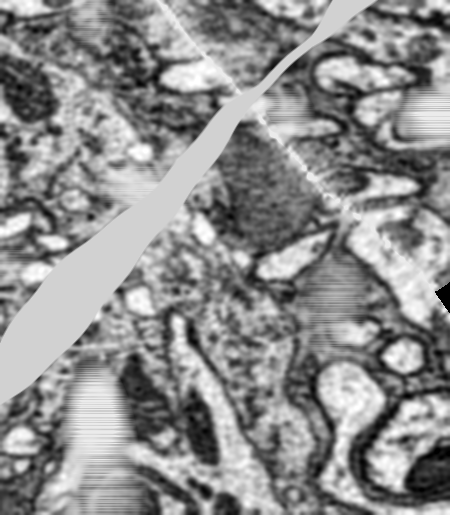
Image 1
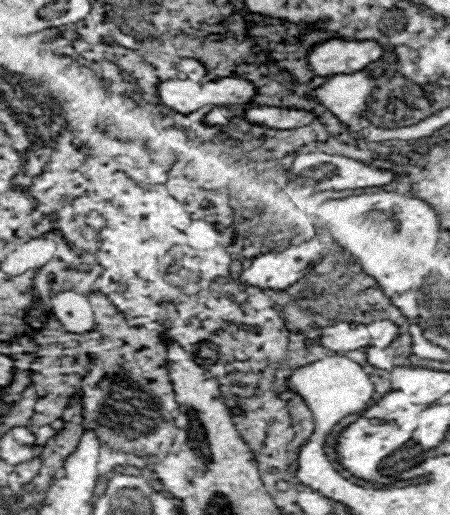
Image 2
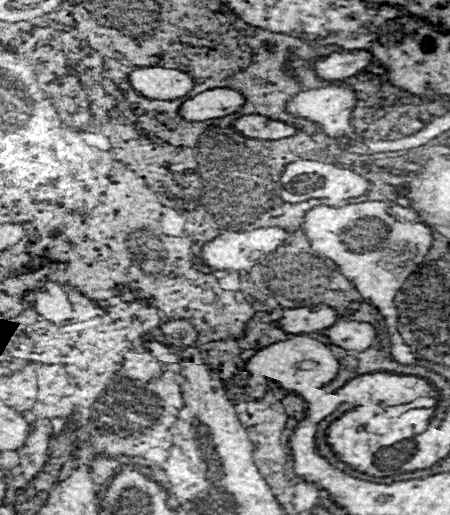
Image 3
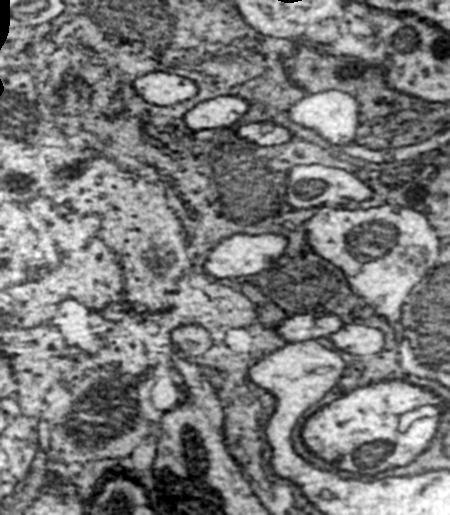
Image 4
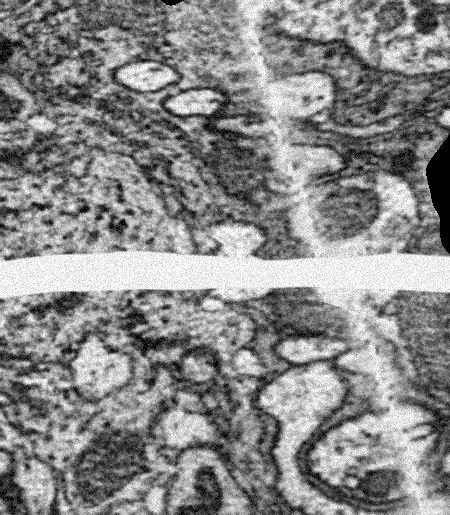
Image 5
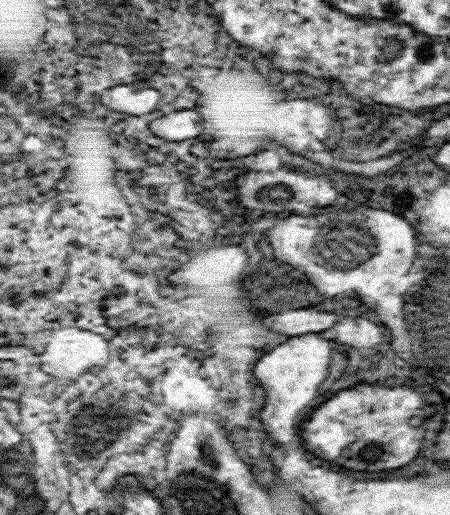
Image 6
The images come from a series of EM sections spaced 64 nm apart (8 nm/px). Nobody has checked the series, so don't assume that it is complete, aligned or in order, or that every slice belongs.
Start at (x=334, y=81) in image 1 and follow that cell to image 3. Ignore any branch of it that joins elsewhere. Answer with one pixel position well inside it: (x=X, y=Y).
(x=337, y=67)

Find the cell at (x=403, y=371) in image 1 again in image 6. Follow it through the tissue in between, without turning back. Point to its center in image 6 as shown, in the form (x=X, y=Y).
(x=356, y=334)

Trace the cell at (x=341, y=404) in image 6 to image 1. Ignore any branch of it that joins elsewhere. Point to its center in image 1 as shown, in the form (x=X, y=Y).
(x=406, y=463)

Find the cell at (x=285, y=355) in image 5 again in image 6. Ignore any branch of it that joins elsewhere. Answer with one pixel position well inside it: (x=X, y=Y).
(x=293, y=323)

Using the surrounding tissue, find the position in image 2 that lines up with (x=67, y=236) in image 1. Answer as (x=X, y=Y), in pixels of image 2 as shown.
(x=94, y=260)

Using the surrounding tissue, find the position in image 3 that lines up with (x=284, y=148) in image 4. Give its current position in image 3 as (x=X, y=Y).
(x=269, y=143)

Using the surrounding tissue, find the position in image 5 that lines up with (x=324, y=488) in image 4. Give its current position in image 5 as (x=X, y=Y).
(x=337, y=511)

